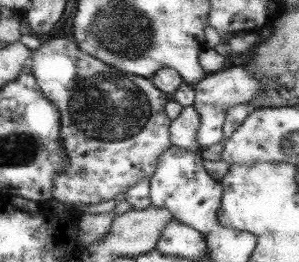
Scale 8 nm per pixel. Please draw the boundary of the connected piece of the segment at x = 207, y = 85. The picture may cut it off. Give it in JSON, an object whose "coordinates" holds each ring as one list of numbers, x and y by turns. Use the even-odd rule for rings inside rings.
{"coordinates":[[234,66,222,71,207,74,203,80,193,85,194,102,192,108,199,116,199,127,195,132,195,143,201,148,207,148,219,143,223,138,222,125,226,111,234,104,243,104,253,101,255,94,261,90,261,81,253,73,249,73,245,67]]}

